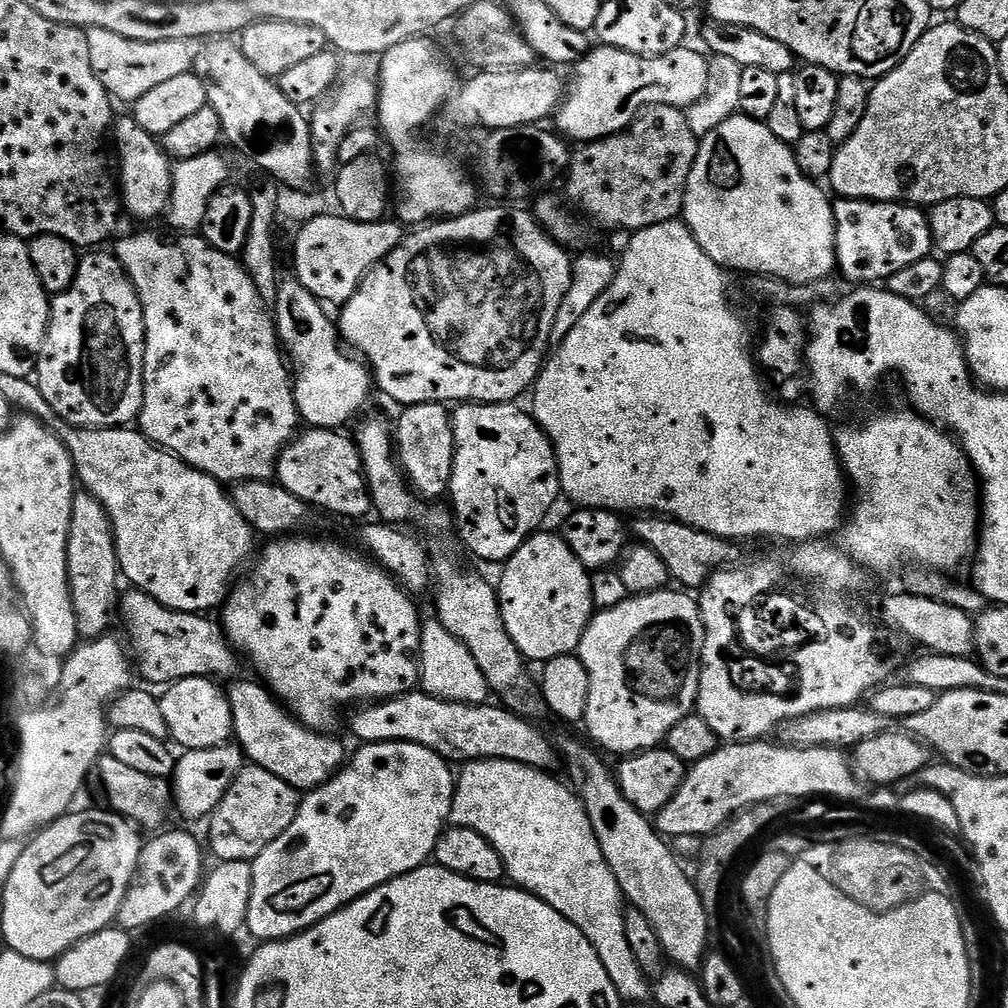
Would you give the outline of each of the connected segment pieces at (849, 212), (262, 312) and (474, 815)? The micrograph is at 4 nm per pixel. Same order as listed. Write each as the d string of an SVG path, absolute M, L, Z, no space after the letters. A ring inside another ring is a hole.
M837 199L832 206L836 223L836 267L856 286L887 282L898 270L933 255L932 222L923 207L882 200Z
M179 230L171 234L173 236L167 236L164 232L136 232L133 236L124 237L121 235L115 241L116 248L114 247L114 255L124 267L132 285L136 287L140 305L144 307L144 401L138 417L139 431L165 452L171 452L179 460L197 468L205 476L214 477L225 486L235 486L247 480L272 480L276 474L278 458L284 452L284 447L296 439L302 424L296 405L294 376L286 363L273 313L262 298L258 286L254 286L252 275L245 270L237 257L228 256L222 250L214 250L214 246L206 243L199 234Z
M469 760L455 777L451 823L486 837L498 850L507 879L574 922L602 958L620 999L629 1005L640 1004L649 999L650 980L626 942L624 893L602 854L602 846L598 846L579 795L563 779L554 777L509 760Z

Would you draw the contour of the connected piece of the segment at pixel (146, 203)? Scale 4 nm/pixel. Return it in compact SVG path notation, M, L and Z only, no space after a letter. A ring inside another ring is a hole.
M124 114L124 117L117 119L114 124L114 136L116 132L116 148L120 151L120 172L118 168L118 188L122 193L122 204L132 216L140 220L156 220L165 215L168 211L168 203L172 197L172 170L173 161L167 152L164 151L163 143L157 137L151 136L138 122L132 119L131 115Z

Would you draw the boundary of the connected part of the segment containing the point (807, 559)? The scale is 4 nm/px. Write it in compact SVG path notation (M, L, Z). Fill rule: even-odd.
M817 538L811 542L800 542L795 545L792 557L788 560L788 568L801 580L808 584L812 591L812 616L796 616L796 608L788 604L788 596L784 592L770 593L783 582L780 564L776 560L756 560L748 573L732 572L723 576L717 570L704 583L698 592L698 603L704 627L704 645L700 659L700 689L696 695L695 711L706 722L710 722L710 730L720 736L721 741L734 744L760 742L777 731L790 720L797 720L806 714L814 714L822 710L835 708L851 708L857 703L859 696L867 697L877 686L883 685L892 672L892 660L884 656L884 648L880 645L880 632L872 625L868 616L863 616L852 605L852 595L864 584L866 572L857 564L843 547L836 548L832 542ZM749 584L756 592L732 592L732 588L744 588ZM732 608L745 608L746 611L737 618L736 640L732 640ZM816 620L820 625L816 628L816 636L804 632L795 636L792 632L776 632L776 627L788 628L793 624L796 628L812 628Z

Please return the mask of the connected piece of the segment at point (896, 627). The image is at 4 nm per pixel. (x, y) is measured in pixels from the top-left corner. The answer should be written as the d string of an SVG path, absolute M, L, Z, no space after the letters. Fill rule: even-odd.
M911 594L888 596L880 604L880 616L896 632L921 644L921 649L938 656L972 656L975 649L975 623L967 612L930 598Z

